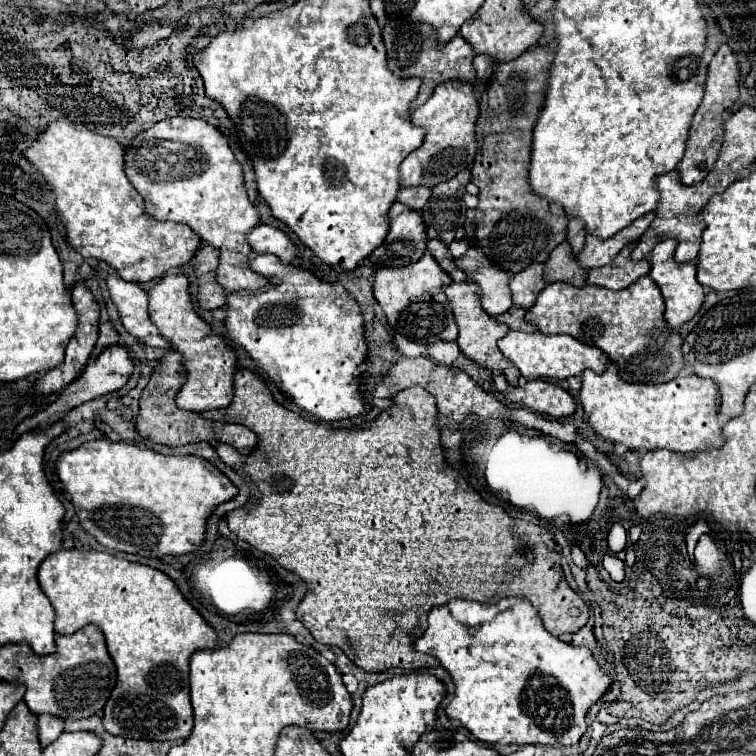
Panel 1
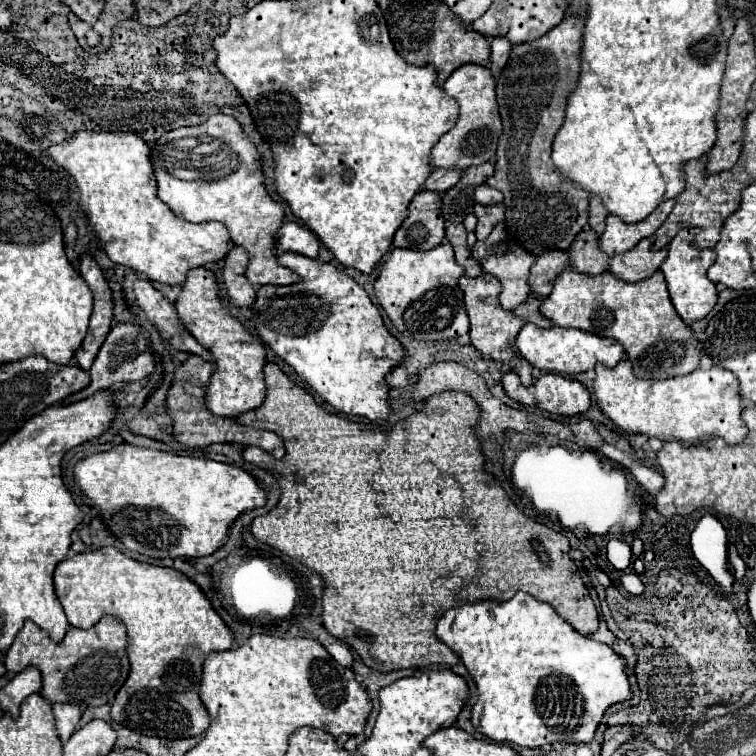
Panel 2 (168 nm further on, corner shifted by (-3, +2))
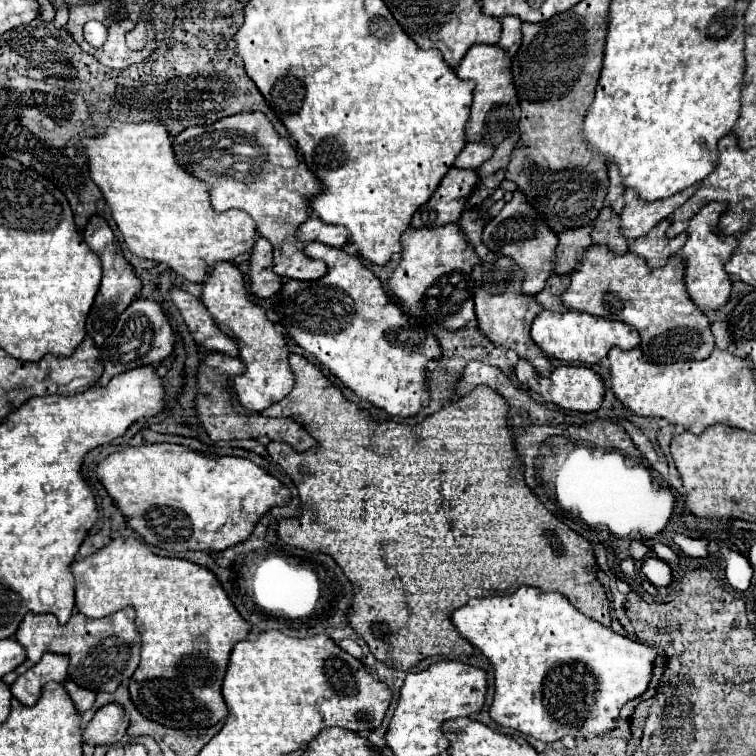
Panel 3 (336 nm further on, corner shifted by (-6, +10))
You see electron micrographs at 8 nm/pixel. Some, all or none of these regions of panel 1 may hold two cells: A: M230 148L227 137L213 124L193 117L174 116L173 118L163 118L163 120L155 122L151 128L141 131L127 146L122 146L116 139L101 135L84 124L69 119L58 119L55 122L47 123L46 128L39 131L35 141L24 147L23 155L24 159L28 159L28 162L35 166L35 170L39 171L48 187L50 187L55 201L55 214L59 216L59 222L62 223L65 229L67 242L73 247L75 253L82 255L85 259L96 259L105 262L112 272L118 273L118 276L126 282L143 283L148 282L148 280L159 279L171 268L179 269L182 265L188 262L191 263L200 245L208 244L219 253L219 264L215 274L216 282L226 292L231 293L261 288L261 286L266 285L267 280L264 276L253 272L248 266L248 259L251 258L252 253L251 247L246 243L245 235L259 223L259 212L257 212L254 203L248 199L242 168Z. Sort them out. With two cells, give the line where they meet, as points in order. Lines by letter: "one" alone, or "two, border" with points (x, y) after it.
A: two, border (126, 146), (122, 169), (141, 197), (144, 211), (154, 220), (184, 223), (202, 243)

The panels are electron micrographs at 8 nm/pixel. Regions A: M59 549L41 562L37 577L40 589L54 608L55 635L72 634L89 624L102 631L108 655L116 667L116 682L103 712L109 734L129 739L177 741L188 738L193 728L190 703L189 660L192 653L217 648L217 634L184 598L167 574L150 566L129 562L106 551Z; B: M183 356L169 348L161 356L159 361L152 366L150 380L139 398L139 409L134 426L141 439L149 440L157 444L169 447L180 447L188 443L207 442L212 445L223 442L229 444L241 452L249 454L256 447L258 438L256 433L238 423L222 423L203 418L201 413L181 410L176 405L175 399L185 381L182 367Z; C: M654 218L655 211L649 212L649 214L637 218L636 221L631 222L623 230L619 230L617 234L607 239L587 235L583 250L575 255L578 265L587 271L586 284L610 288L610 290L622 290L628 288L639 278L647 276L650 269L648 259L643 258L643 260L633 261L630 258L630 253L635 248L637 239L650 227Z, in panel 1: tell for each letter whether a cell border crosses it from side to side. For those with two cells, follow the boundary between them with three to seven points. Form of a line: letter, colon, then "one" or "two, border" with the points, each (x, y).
A: one
B: one
C: two, border (634, 243), (628, 243), (603, 266), (592, 267), (587, 271)

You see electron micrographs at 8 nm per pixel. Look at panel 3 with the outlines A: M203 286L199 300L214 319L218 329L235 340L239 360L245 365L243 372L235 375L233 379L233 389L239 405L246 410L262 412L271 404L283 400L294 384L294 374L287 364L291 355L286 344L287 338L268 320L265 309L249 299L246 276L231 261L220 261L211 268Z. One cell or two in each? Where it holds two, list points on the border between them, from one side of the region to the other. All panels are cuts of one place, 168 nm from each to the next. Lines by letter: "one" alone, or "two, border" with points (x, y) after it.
A: one

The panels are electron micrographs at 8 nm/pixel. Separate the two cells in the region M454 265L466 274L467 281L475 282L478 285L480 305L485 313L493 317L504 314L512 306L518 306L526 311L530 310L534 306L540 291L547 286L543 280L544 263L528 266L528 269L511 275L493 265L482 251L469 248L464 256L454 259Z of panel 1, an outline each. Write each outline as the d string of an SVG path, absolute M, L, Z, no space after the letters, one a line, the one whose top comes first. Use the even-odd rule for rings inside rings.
M469 248L464 256L454 259L454 265L466 274L467 281L478 285L485 313L496 317L512 308L511 274L493 265L482 251Z
M544 263L528 266L518 274L511 275L509 288L513 306L528 311L546 285L543 280Z

